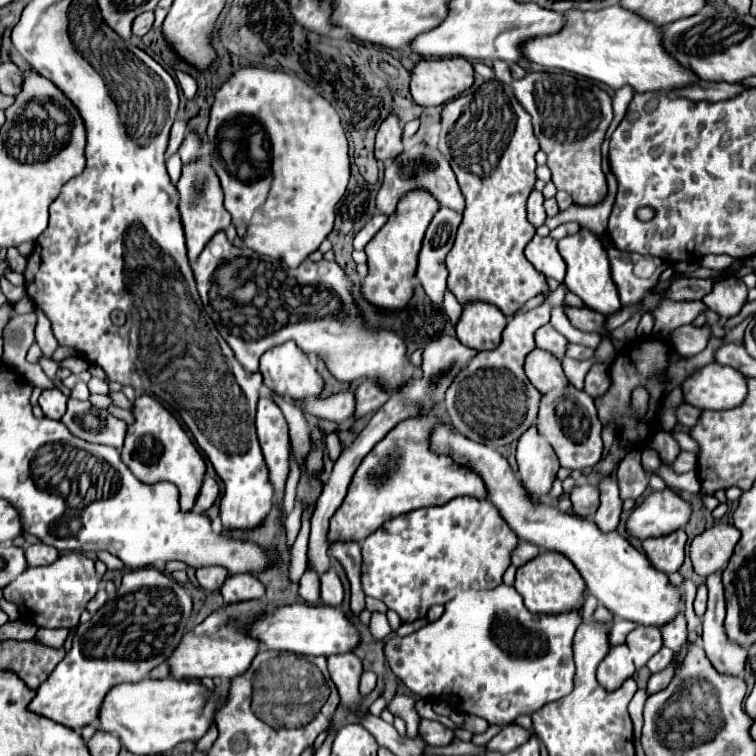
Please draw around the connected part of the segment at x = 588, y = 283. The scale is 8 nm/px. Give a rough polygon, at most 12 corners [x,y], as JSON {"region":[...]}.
{"region":[[596,233],[558,241],[564,283],[590,309],[622,307]]}

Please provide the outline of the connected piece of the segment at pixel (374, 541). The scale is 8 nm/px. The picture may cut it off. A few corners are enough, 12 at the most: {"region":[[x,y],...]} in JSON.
{"region":[[484,499],[386,521],[362,589],[404,623],[494,589],[520,539]]}

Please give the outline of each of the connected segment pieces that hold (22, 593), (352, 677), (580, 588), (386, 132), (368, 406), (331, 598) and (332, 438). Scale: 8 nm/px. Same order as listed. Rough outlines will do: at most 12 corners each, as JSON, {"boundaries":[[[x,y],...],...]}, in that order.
{"boundaries":[[[64,553],[4,587],[22,621],[72,629],[96,595],[94,561]],[[352,653],[330,655],[328,671],[342,705],[360,701],[360,659]],[[560,553],[518,569],[514,589],[540,615],[580,611],[586,585]],[[390,115],[378,135],[374,157],[396,159],[402,151],[402,125]],[[364,381],[354,391],[360,419],[382,407],[390,397],[374,381]],[[334,569],[320,575],[322,603],[338,607],[344,589]],[[338,433],[326,437],[330,459],[336,461],[342,453],[342,441]]]}

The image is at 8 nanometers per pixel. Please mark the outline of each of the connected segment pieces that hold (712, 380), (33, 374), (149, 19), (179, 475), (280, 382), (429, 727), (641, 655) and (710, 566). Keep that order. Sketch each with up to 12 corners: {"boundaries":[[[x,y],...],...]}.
{"boundaries":[[[708,363],[682,383],[684,403],[732,409],[744,375]],[[14,315],[4,327],[2,361],[40,389],[54,389],[40,365],[26,361],[36,315]],[[154,13],[136,17],[132,33],[144,37],[152,29]],[[138,395],[122,461],[174,483],[192,511],[206,463],[154,397]],[[292,341],[260,359],[264,385],[286,399],[318,397],[324,379]],[[422,719],[420,735],[432,747],[450,745],[454,731]],[[636,627],[626,643],[640,669],[662,647],[658,627]],[[716,523],[694,537],[694,571],[708,577],[726,567],[740,531]]]}

